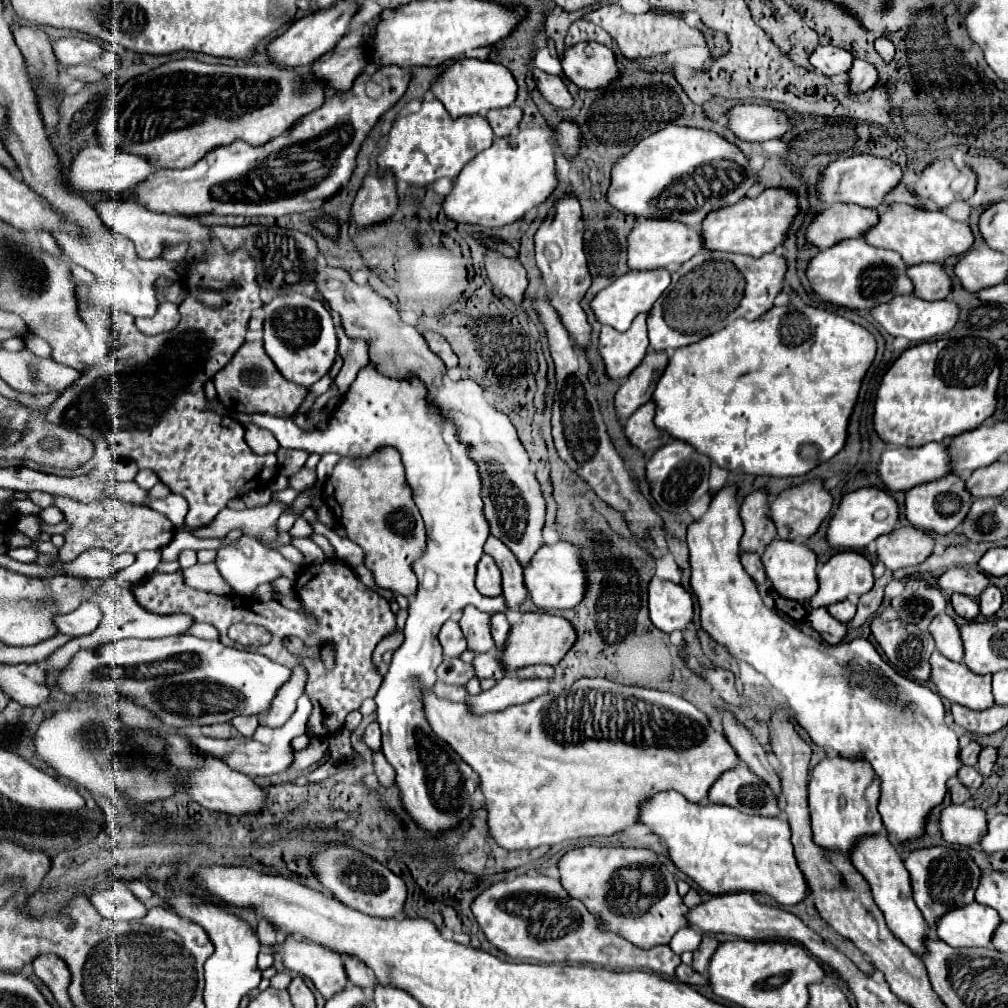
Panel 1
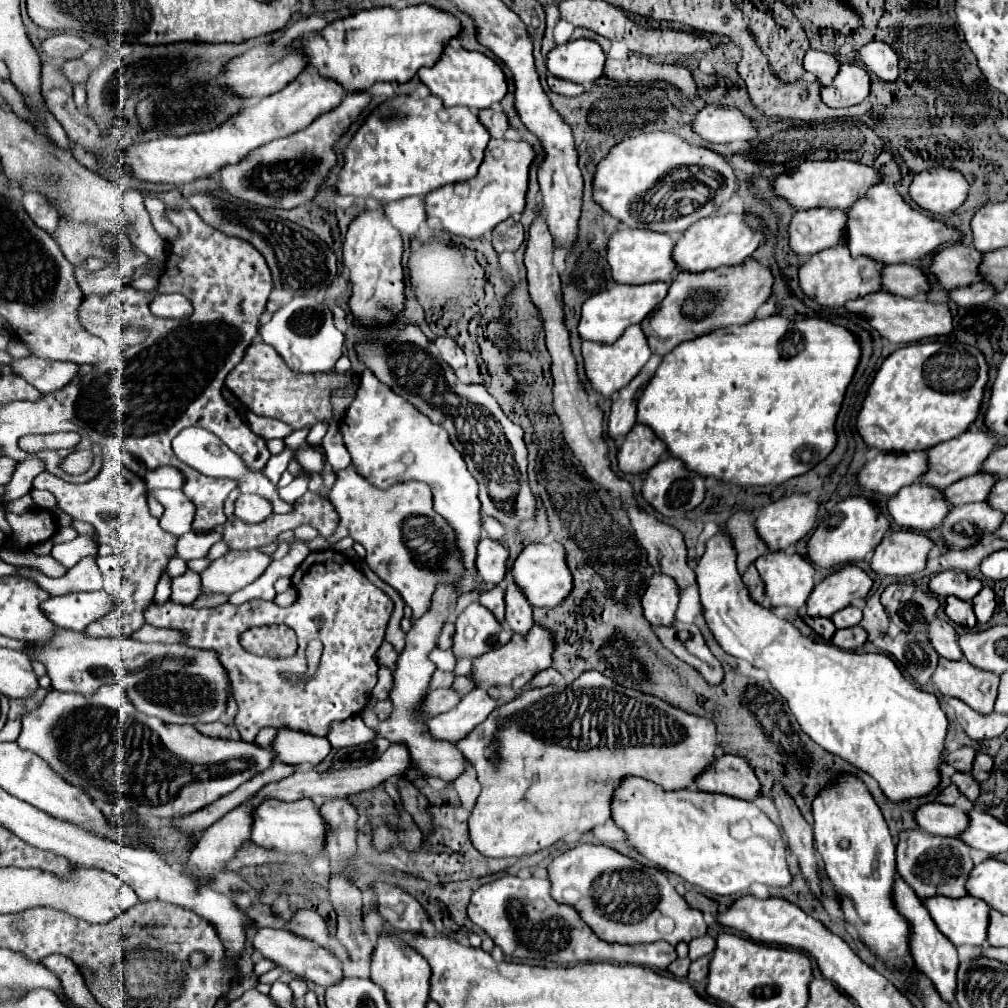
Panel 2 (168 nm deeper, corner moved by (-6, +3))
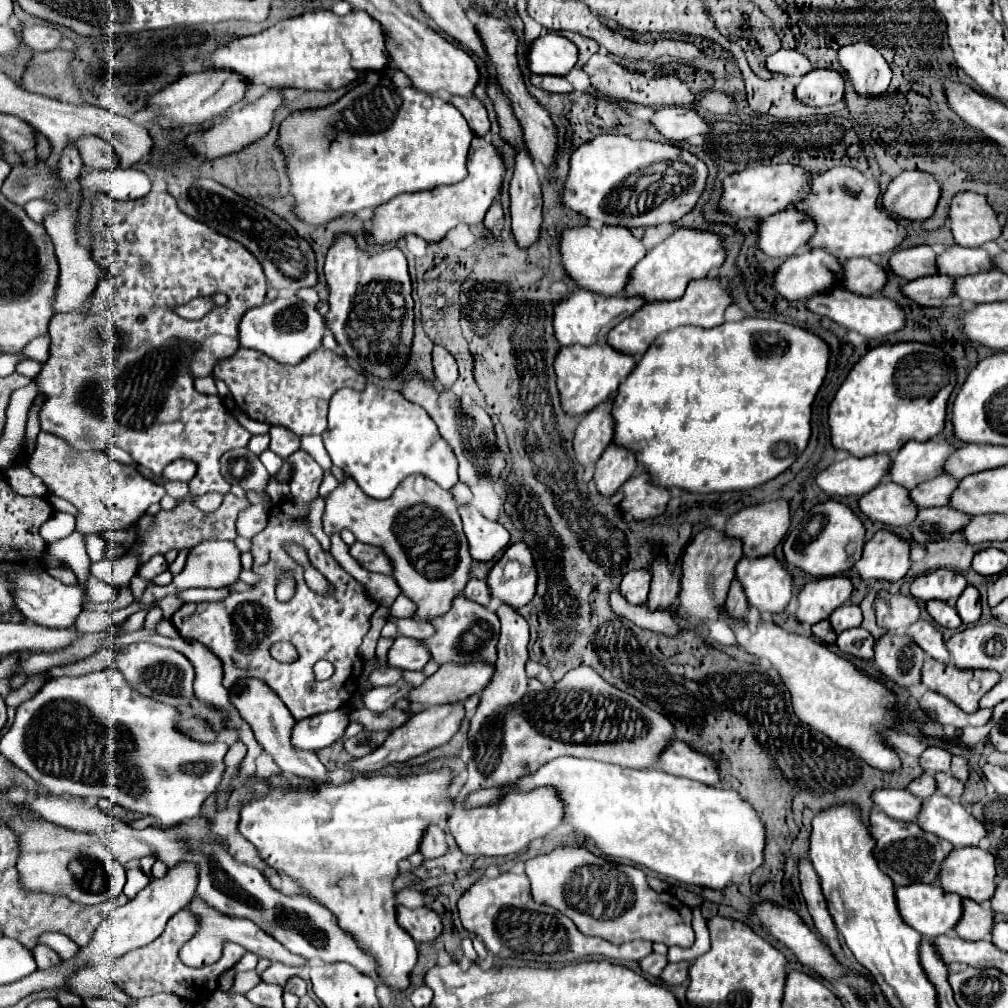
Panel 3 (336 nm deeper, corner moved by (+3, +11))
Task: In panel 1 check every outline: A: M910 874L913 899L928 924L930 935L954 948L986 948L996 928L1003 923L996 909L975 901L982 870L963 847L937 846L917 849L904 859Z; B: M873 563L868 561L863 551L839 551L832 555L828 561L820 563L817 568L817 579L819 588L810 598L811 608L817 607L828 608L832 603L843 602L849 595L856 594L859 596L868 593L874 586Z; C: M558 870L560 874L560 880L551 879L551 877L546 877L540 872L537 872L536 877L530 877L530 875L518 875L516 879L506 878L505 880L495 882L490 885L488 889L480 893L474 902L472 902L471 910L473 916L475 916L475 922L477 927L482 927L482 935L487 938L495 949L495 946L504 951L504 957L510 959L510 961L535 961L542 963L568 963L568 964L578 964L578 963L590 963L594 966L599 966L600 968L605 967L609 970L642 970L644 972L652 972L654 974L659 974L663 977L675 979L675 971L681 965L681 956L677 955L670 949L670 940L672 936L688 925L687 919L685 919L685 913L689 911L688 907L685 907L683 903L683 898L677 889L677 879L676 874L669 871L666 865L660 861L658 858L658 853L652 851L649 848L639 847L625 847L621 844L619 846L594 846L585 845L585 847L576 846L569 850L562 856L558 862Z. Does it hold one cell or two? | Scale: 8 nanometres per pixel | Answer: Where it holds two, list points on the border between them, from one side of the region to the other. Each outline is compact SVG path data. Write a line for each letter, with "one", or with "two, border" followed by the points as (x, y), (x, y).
A: two, border (974, 901), (967, 904), (964, 903), (947, 912), (936, 924), (935, 934)
B: one
C: two, border (560, 880), (563, 888), (596, 914), (606, 929), (622, 934), (640, 947), (668, 945)

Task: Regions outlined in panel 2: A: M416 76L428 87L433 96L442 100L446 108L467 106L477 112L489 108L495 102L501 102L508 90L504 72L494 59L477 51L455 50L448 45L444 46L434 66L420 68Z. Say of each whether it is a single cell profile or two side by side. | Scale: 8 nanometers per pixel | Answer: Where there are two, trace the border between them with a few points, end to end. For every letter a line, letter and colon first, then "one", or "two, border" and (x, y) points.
A: one

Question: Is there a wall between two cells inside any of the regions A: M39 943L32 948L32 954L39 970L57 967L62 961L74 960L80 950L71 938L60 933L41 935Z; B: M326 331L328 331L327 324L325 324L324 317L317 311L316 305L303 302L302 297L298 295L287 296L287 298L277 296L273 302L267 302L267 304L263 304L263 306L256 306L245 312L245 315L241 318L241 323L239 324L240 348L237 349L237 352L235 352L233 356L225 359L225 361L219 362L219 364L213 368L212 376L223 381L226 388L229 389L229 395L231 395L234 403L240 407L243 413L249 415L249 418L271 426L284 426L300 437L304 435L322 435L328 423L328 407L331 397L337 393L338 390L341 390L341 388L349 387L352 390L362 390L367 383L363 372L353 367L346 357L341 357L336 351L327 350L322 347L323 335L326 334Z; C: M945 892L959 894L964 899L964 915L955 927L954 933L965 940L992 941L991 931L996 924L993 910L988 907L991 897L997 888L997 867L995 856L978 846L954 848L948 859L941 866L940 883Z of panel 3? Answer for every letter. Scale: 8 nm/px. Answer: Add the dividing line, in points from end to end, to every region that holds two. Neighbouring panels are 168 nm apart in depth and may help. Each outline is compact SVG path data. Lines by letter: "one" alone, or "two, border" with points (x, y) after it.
A: two, border (40, 943), (48, 945), (61, 961)
B: two, border (240, 347), (258, 349), (276, 361), (290, 364), (299, 362), (321, 347)
C: two, border (964, 899), (968, 897), (987, 905)

